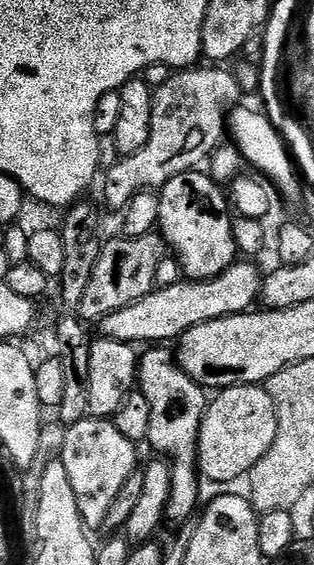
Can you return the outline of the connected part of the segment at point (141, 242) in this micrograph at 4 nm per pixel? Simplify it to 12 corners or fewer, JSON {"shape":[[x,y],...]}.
{"shape":[[164,236],[109,240],[79,311],[86,321],[147,298]]}

